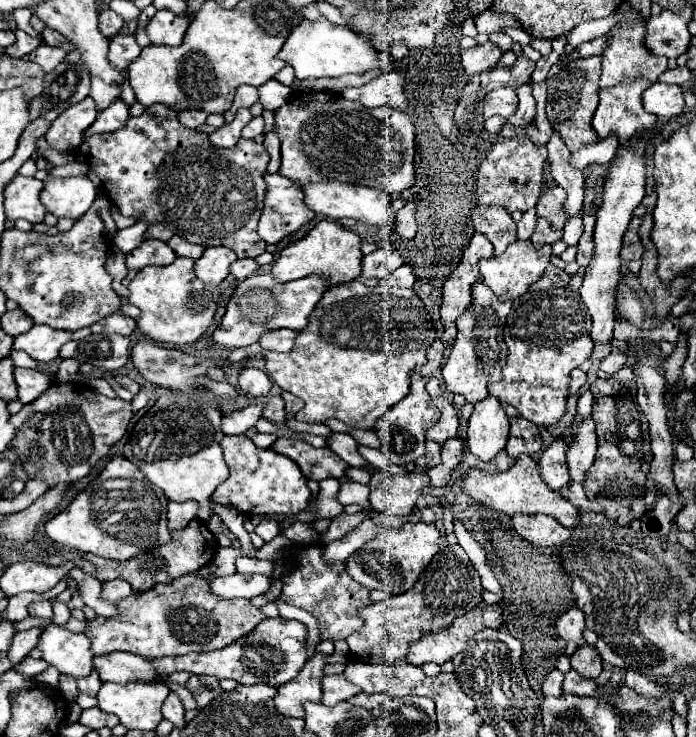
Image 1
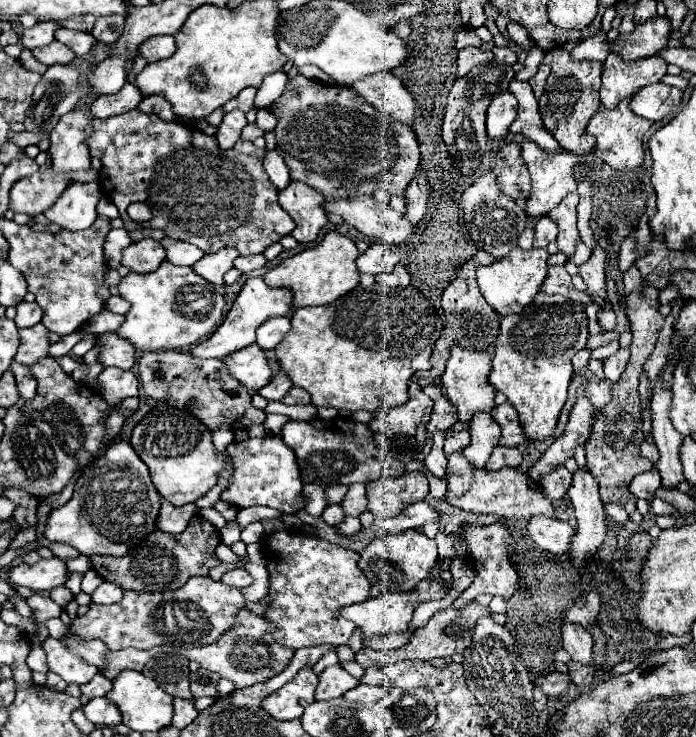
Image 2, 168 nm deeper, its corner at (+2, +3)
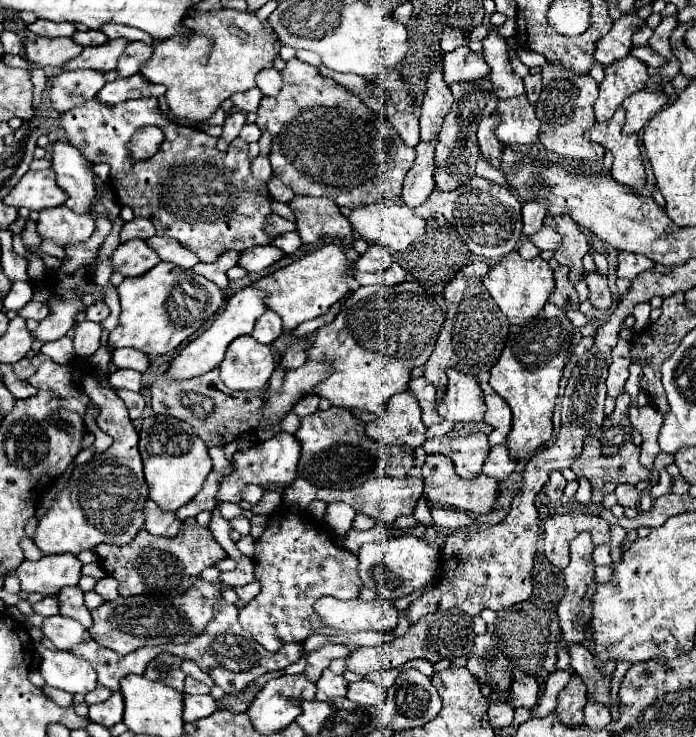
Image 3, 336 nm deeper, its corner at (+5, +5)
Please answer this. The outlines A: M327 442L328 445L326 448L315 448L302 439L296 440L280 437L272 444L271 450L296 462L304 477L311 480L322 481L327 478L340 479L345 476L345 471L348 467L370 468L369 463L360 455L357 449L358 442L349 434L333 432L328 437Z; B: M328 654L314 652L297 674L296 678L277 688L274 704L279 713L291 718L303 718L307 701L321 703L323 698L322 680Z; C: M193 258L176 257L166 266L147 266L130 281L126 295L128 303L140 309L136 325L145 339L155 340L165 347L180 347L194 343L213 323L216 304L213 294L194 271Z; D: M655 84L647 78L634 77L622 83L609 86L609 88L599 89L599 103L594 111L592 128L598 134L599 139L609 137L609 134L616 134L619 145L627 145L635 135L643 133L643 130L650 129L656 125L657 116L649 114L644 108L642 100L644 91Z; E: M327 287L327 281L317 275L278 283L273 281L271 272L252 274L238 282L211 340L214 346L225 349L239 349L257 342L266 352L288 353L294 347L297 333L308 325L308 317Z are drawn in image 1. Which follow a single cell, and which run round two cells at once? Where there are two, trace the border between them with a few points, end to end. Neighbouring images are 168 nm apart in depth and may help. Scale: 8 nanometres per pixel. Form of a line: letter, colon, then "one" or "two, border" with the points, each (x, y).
A: two, border (327, 447), (338, 455), (349, 466)
B: one
C: one
D: one
E: two, border (297, 332), (284, 327), (270, 329), (266, 330), (257, 339), (257, 342)

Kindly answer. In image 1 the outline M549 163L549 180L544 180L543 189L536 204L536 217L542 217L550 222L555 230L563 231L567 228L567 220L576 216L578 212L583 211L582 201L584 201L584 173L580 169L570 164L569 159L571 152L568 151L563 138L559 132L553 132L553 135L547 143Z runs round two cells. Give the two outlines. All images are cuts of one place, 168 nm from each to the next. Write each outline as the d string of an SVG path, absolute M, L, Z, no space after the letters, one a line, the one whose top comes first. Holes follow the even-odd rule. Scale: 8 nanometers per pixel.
M553 132L553 135L547 143L549 163L549 180L564 188L567 197L562 206L567 218L576 216L578 212L583 211L582 201L584 201L584 173L580 169L570 164L571 152L568 151L563 138L559 132Z
M548 179L544 180L541 195L535 207L536 217L545 218L555 230L563 231L567 228L567 220L569 219L562 210L566 197L564 188Z

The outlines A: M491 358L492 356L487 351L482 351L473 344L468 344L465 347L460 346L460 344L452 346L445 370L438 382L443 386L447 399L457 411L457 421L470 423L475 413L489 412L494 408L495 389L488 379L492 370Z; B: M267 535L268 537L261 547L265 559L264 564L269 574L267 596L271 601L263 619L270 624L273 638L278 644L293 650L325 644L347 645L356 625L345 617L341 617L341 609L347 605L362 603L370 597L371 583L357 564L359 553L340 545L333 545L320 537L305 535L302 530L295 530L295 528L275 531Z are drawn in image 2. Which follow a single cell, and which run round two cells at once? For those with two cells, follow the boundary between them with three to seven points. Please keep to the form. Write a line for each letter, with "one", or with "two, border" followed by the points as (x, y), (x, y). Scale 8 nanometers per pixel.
A: one
B: one

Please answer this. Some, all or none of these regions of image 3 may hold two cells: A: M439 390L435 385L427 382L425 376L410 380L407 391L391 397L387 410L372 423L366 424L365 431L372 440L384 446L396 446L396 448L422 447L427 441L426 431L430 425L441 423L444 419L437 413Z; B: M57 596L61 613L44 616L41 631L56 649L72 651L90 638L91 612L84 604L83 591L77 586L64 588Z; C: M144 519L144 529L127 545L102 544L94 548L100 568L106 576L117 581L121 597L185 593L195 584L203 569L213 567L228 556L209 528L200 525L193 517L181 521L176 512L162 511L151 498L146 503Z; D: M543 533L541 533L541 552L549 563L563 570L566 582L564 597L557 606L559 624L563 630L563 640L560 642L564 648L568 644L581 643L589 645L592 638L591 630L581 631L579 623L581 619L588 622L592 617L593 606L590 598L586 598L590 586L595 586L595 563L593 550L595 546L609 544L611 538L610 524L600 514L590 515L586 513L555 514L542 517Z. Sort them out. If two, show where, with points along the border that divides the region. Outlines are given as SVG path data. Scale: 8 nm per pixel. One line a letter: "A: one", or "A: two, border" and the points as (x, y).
A: two, border (408, 389), (418, 401), (422, 410), (422, 422), (427, 427)
B: two, border (60, 613), (75, 618), (87, 630)
C: two, border (184, 521), (180, 530), (173, 536), (152, 534), (144, 529)
D: two, border (595, 545), (590, 539), (590, 535), (583, 530), (568, 544), (569, 561), (564, 569)

